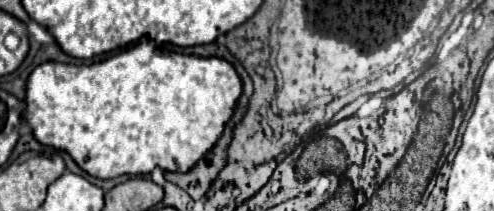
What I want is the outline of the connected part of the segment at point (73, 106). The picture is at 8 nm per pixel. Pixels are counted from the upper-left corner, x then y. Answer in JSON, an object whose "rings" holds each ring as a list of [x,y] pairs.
{"rings":[[[145,40],[95,64],[45,62],[37,66],[27,80],[27,120],[41,144],[69,152],[95,178],[151,174],[157,166],[165,172],[185,174],[223,136],[241,92],[243,82],[231,62],[217,56],[201,58],[159,50]]]}

